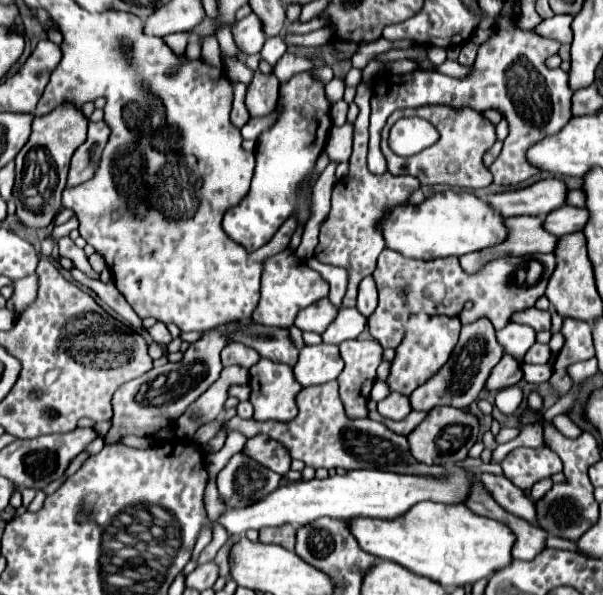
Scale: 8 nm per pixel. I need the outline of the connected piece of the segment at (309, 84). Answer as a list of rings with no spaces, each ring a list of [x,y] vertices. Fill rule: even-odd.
[[[311,70],[301,72],[291,76],[287,82],[283,82],[279,86],[279,100],[277,100],[277,110],[279,116],[275,120],[275,124],[271,128],[267,128],[265,132],[259,134],[257,138],[257,146],[255,146],[255,176],[251,182],[251,190],[247,192],[247,196],[233,208],[227,210],[225,218],[223,218],[223,230],[243,248],[247,248],[249,252],[257,250],[259,246],[267,244],[273,234],[279,230],[279,226],[291,216],[297,214],[299,222],[307,222],[309,220],[309,204],[311,204],[311,188],[307,186],[307,178],[315,166],[317,156],[323,152],[329,130],[333,126],[331,122],[331,102],[325,96],[325,84],[315,80]]]

